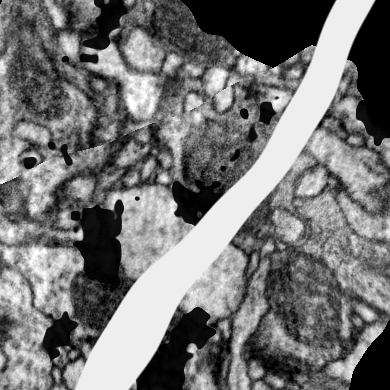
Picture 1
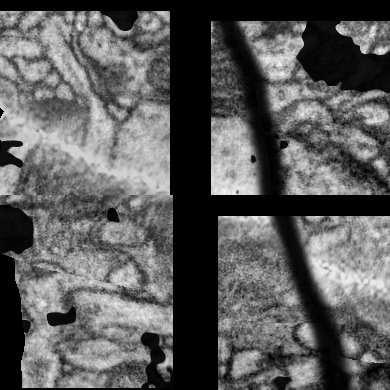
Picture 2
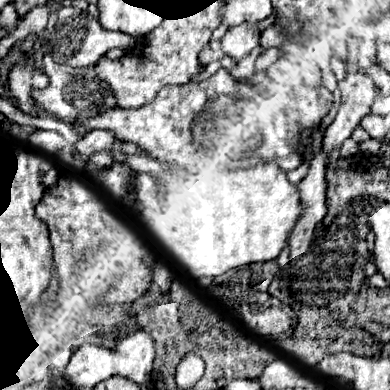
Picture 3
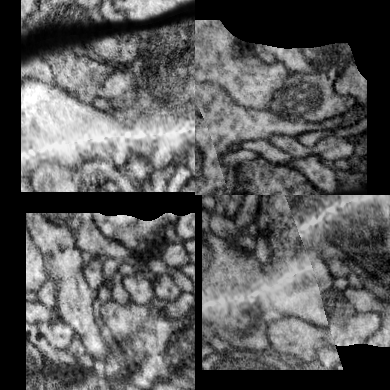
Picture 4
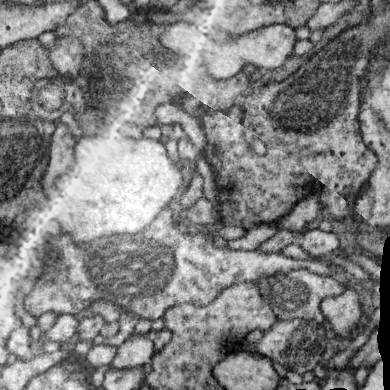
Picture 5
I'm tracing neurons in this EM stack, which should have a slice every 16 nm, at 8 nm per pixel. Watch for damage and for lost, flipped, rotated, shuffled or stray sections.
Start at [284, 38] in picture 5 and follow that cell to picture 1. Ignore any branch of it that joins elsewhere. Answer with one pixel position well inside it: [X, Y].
[141, 93]

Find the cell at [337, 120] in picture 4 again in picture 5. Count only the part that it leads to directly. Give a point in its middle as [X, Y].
[147, 272]

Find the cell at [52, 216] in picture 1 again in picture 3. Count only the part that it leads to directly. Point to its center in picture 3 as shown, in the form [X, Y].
[95, 141]

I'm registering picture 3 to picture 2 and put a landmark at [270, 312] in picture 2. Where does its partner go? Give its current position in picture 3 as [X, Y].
[192, 348]

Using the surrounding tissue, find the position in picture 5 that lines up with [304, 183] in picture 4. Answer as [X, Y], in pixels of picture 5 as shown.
[289, 203]

